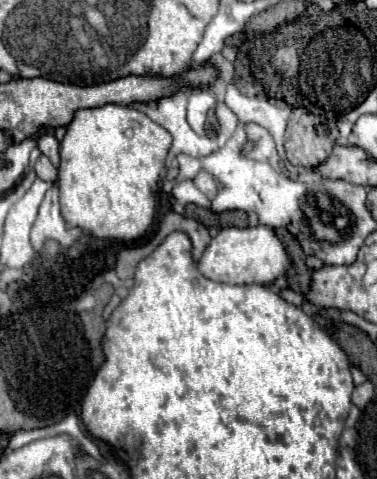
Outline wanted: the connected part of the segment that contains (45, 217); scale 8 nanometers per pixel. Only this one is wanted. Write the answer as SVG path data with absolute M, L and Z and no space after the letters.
M54 182L44 196L44 202L38 212L38 220L32 228L32 246L40 254L40 248L50 238L58 240L62 246L72 246L78 240L78 236L80 236L78 228L68 228L64 224L58 204L58 182Z

